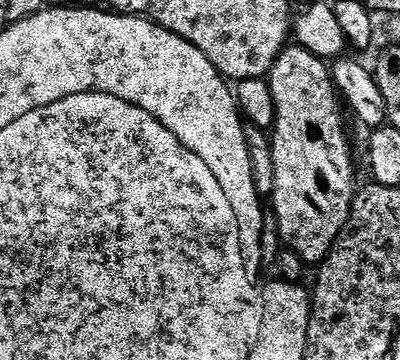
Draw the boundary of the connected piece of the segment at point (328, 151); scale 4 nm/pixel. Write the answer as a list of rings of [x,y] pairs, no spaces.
[[[298,44],[288,45],[273,64],[269,75],[273,104],[275,105],[275,124],[269,131],[273,148],[273,192],[269,202],[273,204],[276,224],[282,245],[301,256],[304,264],[322,263],[327,253],[339,239],[339,233],[351,215],[351,201],[355,199],[355,166],[351,163],[351,146],[347,143],[347,130],[339,115],[341,98],[332,81],[332,71],[324,59]]]

